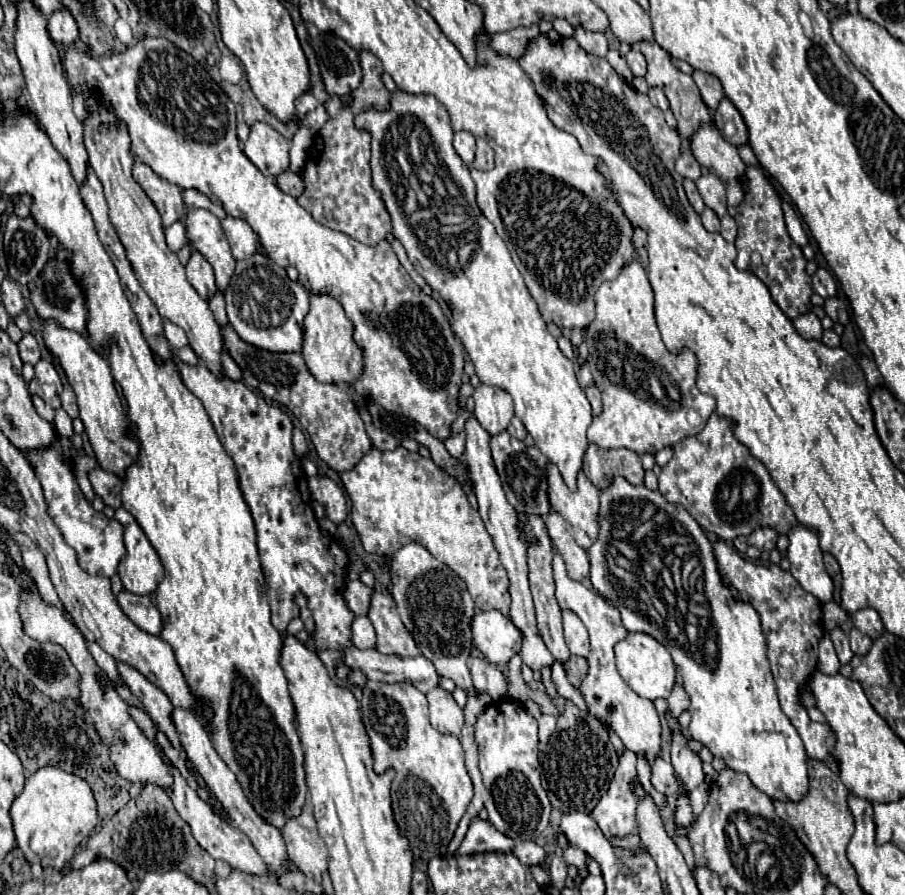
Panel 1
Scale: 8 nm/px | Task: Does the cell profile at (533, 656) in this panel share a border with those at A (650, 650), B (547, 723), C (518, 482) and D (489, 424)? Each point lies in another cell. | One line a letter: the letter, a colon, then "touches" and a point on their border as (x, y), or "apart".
A: apart
B: apart
C: touches (500, 480)
D: touches (481, 425)

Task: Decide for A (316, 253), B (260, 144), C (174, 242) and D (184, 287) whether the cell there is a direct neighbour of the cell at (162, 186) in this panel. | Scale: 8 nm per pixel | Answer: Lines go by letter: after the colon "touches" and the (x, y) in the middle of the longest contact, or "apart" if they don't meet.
A: touches (158, 175)
B: apart
C: touches (173, 222)
D: touches (146, 194)

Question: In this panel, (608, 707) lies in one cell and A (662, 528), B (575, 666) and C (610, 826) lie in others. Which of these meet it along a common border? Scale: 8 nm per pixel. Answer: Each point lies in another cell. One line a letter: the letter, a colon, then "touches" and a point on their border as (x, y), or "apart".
A: touches (611, 603)
B: touches (586, 672)
C: touches (631, 751)

